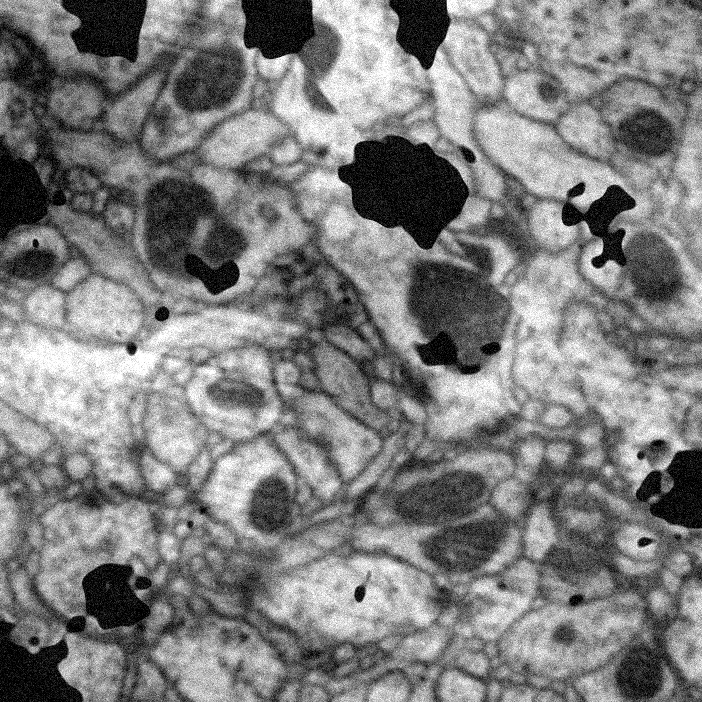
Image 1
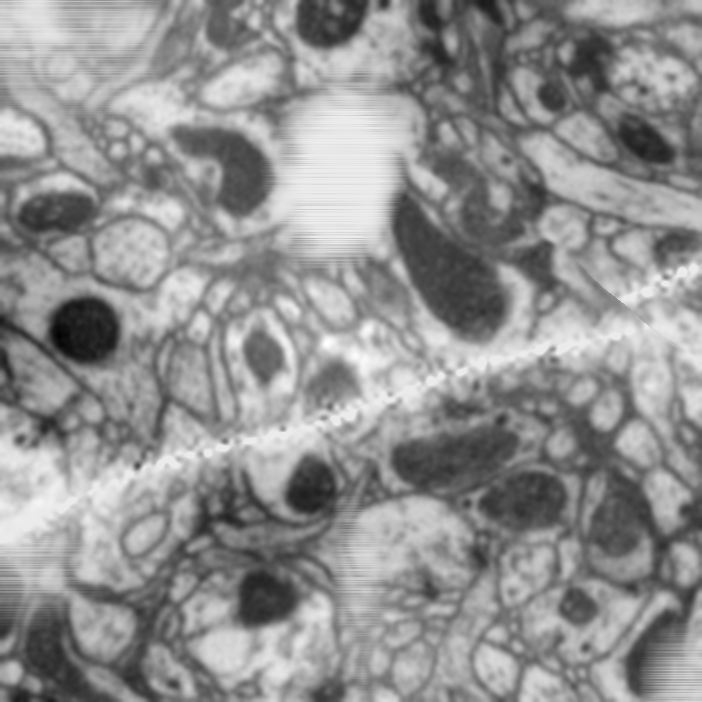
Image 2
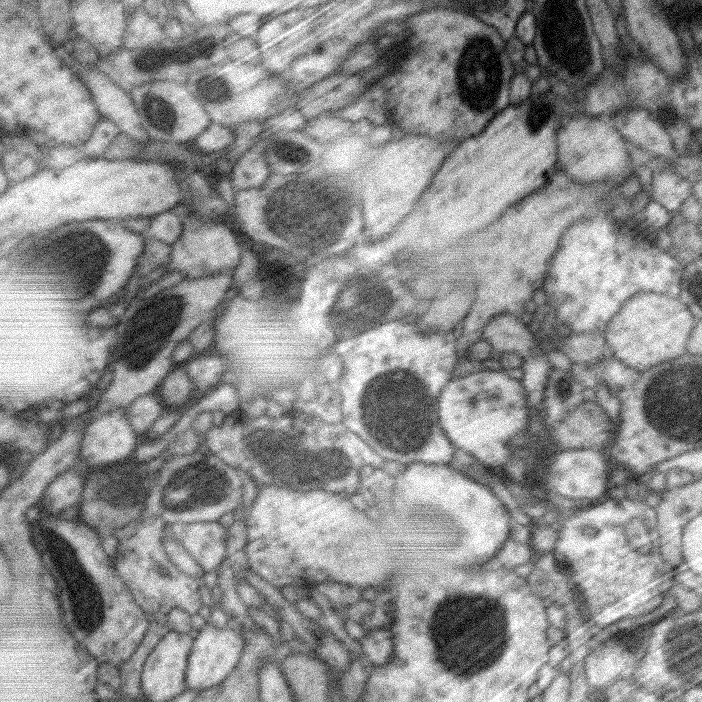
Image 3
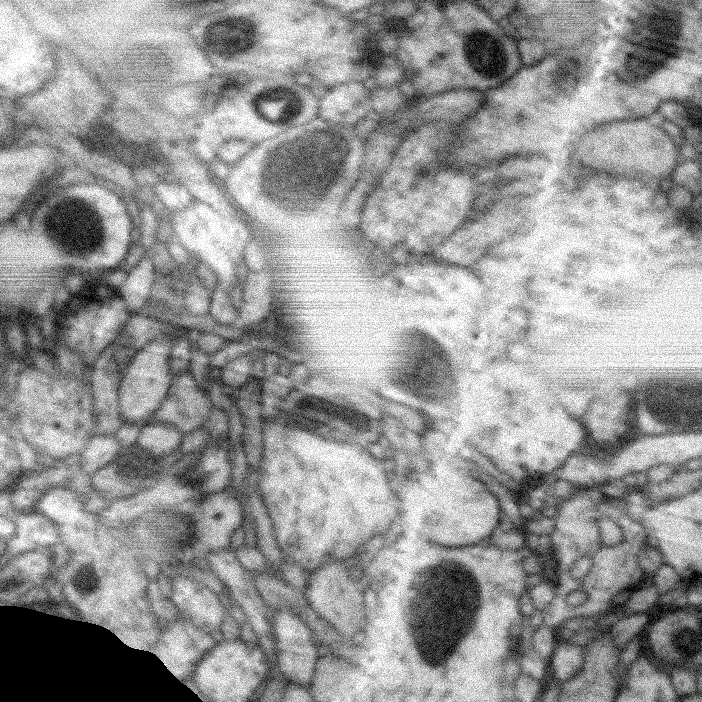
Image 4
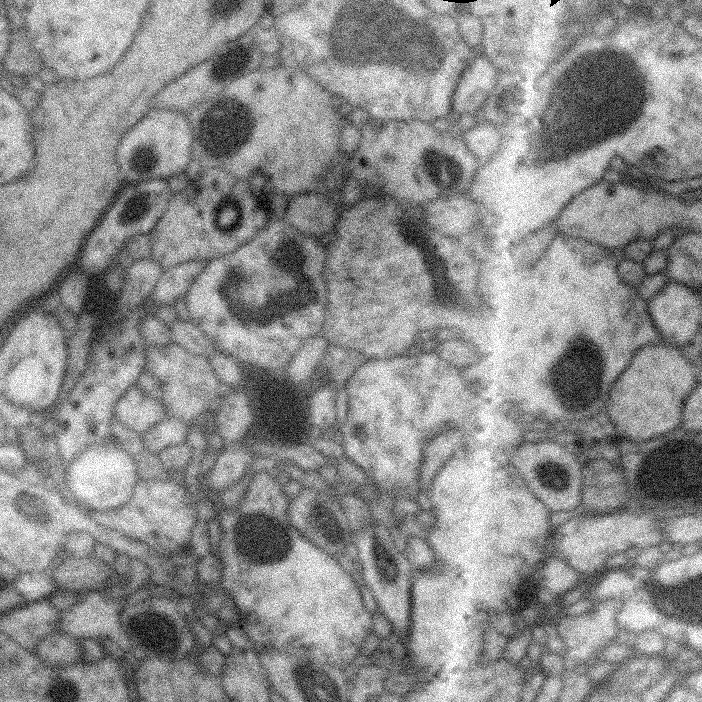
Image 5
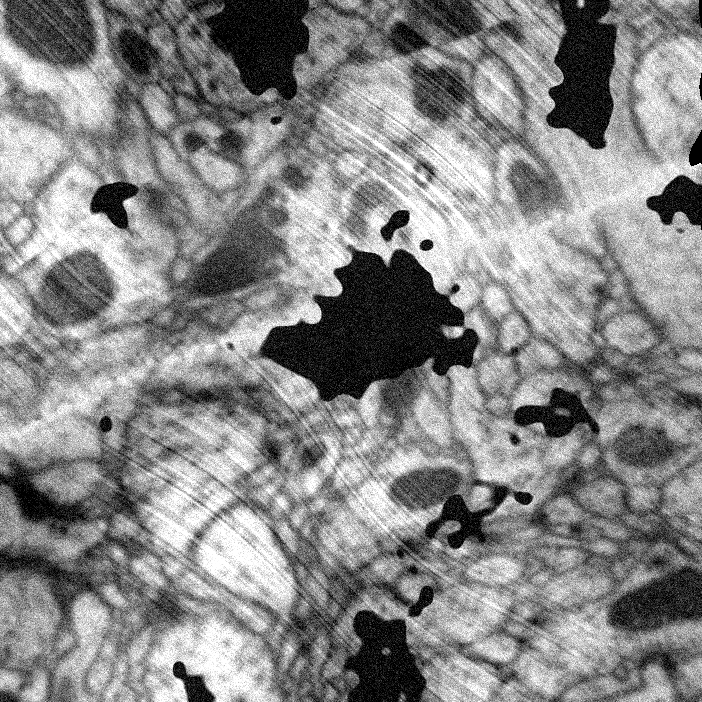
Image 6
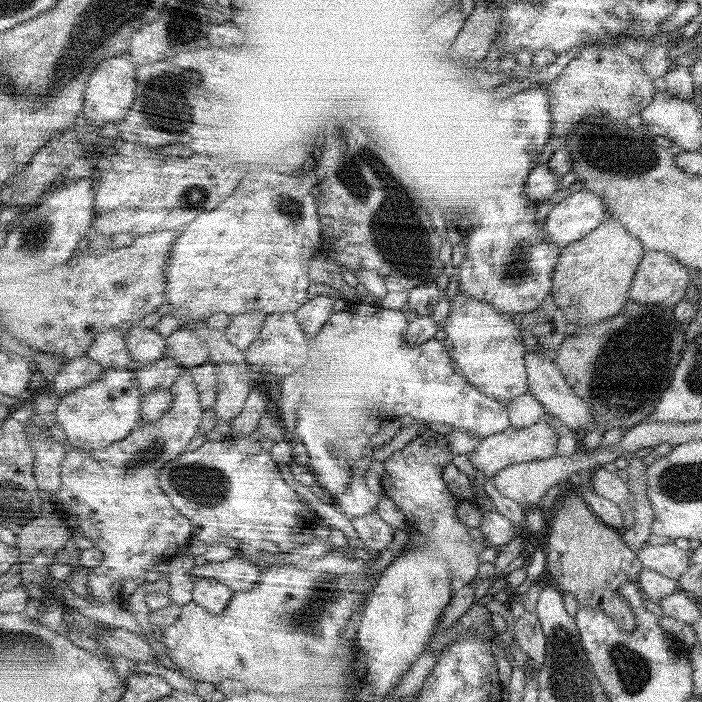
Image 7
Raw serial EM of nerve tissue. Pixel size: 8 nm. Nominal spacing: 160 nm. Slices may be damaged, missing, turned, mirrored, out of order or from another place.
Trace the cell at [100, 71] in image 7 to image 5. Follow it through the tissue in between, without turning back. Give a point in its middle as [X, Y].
[158, 145]

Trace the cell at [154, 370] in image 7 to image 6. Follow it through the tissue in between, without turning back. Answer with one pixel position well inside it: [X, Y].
[496, 374]

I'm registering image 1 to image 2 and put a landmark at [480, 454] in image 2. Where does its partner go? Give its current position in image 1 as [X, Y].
[447, 495]

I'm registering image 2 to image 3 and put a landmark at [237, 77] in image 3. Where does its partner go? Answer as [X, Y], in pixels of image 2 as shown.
[520, 68]

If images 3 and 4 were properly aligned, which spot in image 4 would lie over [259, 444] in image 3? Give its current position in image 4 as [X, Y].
[283, 403]

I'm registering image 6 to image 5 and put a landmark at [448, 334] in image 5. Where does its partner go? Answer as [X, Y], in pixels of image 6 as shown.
[255, 287]

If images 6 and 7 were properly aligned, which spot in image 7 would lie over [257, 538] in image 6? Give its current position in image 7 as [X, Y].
[407, 558]

